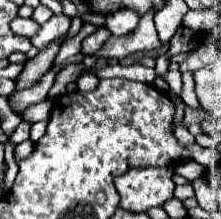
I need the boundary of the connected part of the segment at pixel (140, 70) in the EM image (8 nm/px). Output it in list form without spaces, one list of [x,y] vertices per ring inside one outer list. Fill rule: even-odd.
[[[104,65],[104,67],[98,67],[96,77],[104,79],[104,77],[126,77],[126,79],[132,79],[132,81],[146,81],[148,85],[158,77],[158,73],[154,69],[148,69],[144,65],[134,65],[134,67],[122,67],[122,65]]]

